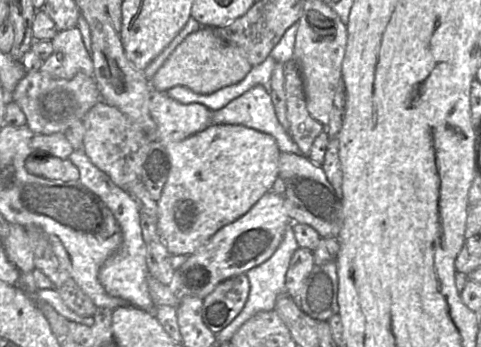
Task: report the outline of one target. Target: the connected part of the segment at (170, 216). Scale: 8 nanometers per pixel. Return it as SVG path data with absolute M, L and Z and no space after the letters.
M211 124L181 141L161 141L165 146L170 170L160 199L157 201L157 229L171 255L191 255L211 237L244 214L267 192L279 175L281 151L275 139L264 132L237 124Z

